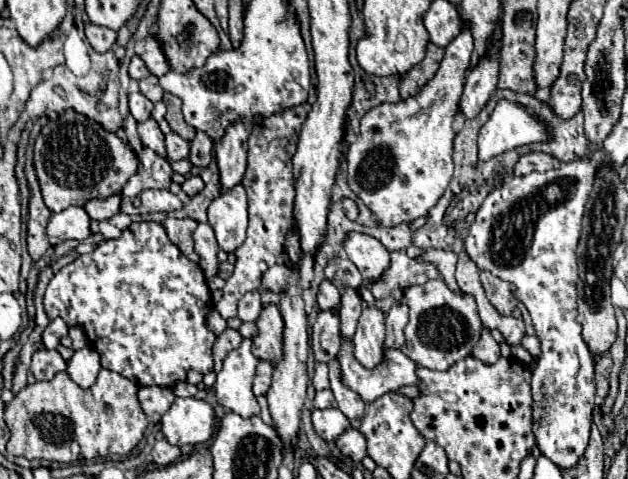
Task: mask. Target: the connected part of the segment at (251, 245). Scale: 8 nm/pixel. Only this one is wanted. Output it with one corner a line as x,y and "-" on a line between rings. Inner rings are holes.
301,103
299,107
293,107
293,111
285,111
283,115
273,115
265,119
261,125
255,125
249,135
249,157
247,157
247,171
243,177
243,187
247,191
249,199
249,227
247,227
247,239
241,247
235,249
237,263
233,275
227,279
223,287
223,297
219,303
215,303
215,309
221,313
221,317
233,319
237,317
237,303
247,293
259,287
261,275
277,263
277,259
283,253
283,243
287,237
287,231
293,221
293,171
291,171
291,159
295,155
297,145
297,129
307,119
311,105

